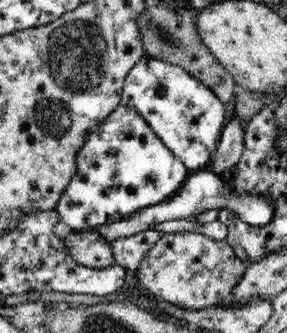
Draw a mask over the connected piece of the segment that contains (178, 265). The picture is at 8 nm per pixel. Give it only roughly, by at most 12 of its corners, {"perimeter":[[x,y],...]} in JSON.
{"perimeter":[[164,234],[129,273],[188,310],[220,305],[244,277],[229,244]]}

